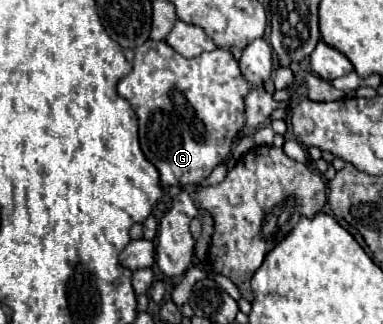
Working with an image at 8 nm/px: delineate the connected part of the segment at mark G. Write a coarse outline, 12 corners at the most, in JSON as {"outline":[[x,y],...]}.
{"outline":[[135,48],[117,92],[161,184],[201,184],[245,126],[225,48]]}

